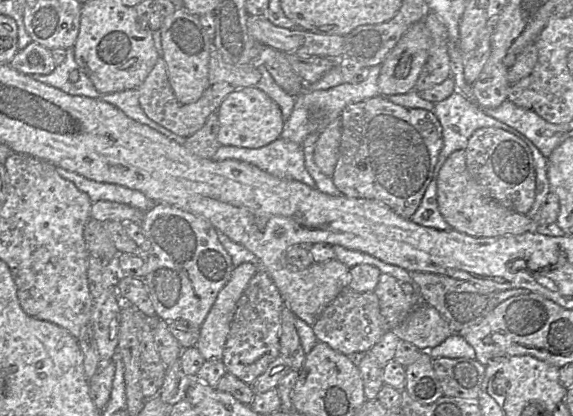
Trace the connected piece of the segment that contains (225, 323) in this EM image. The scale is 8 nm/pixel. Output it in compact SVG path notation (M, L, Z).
M249 262L238 265L233 268L228 282L219 291L199 328L196 347L205 360L222 361L237 303L257 270L257 266Z

